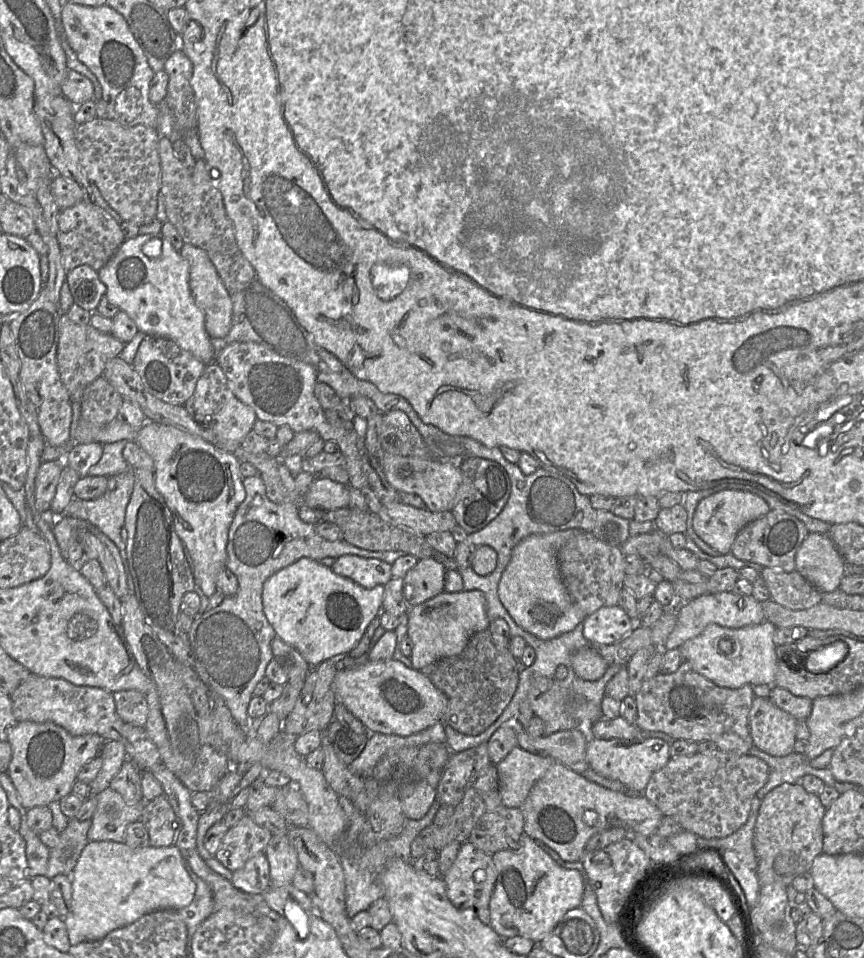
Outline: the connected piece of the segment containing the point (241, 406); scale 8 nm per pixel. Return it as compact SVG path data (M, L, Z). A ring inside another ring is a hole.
M216 362L206 365L193 395L184 407L202 428L215 434L215 444L221 448L220 450L230 453L241 446L242 441L253 430L258 419L248 405L235 397L226 375Z

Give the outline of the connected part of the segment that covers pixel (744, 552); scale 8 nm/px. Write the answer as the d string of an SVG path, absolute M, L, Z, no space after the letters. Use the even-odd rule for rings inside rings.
M770 510L767 515L745 525L737 534L731 554L737 559L756 563L786 573L795 570L795 556L798 548L809 534L803 522L789 514Z

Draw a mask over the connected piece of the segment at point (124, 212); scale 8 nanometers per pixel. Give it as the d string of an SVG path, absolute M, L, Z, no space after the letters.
M97 117L76 129L76 145L89 182L98 187L105 201L124 221L137 226L156 219L161 188L159 139L155 128L144 125L126 127L114 120Z

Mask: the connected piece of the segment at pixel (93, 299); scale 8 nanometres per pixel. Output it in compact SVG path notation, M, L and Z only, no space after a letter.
M80 265L67 272L65 281L69 285L74 303L89 312L96 312L107 289L99 279L98 271L88 265Z

